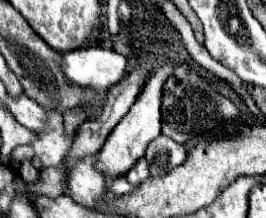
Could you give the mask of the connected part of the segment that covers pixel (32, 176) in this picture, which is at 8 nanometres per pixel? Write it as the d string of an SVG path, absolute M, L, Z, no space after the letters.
M24 160L22 166L20 166L20 170L18 170L18 174L22 176L22 180L24 180L26 184L34 186L34 184L38 182L38 174L40 174L40 172L30 164L30 160Z

